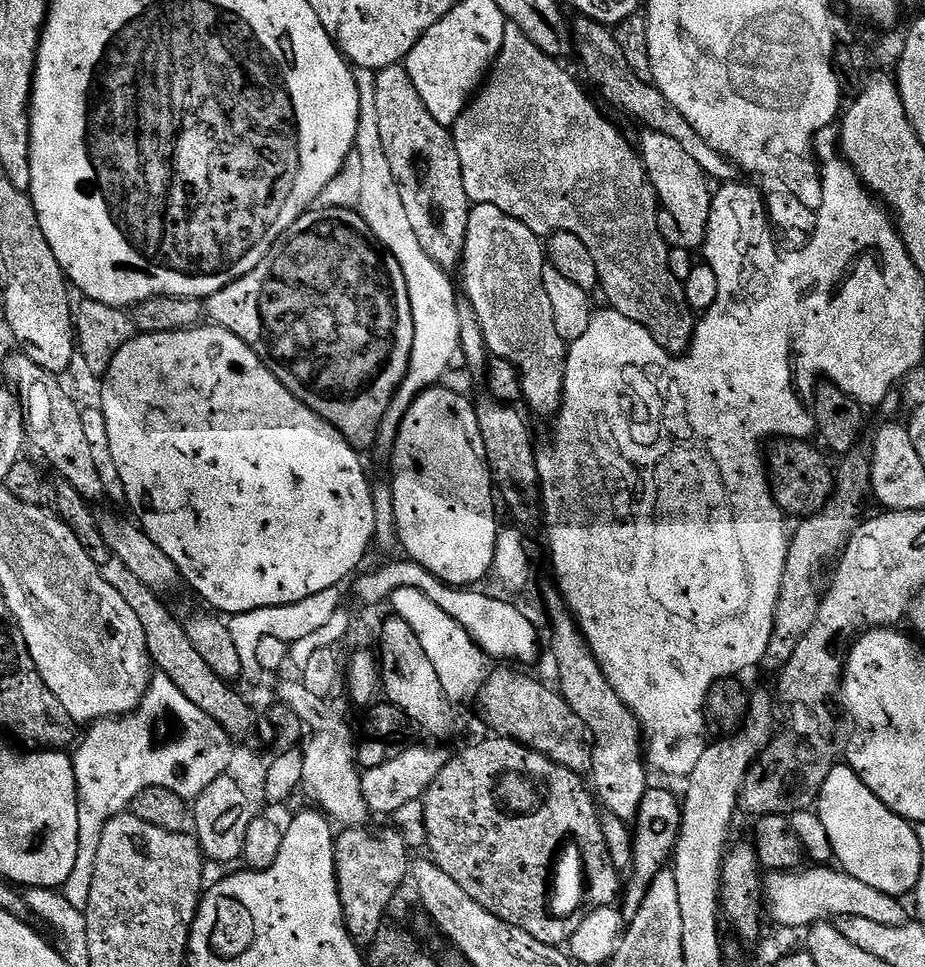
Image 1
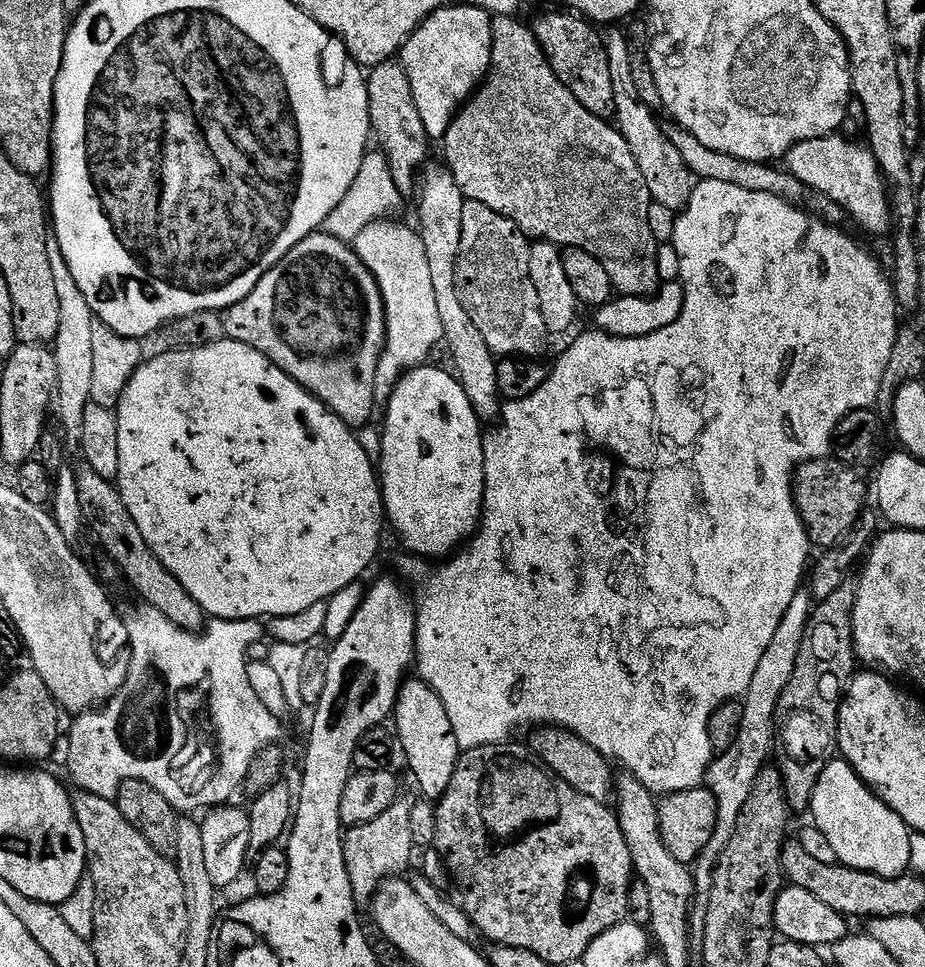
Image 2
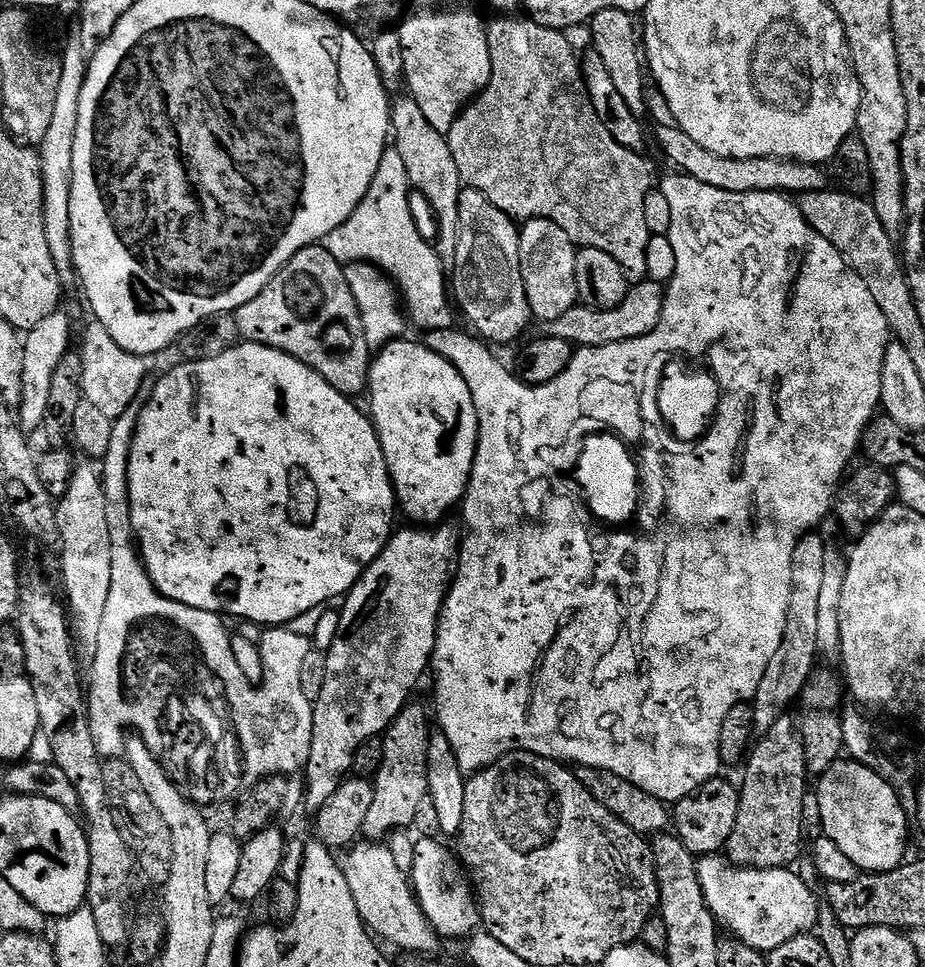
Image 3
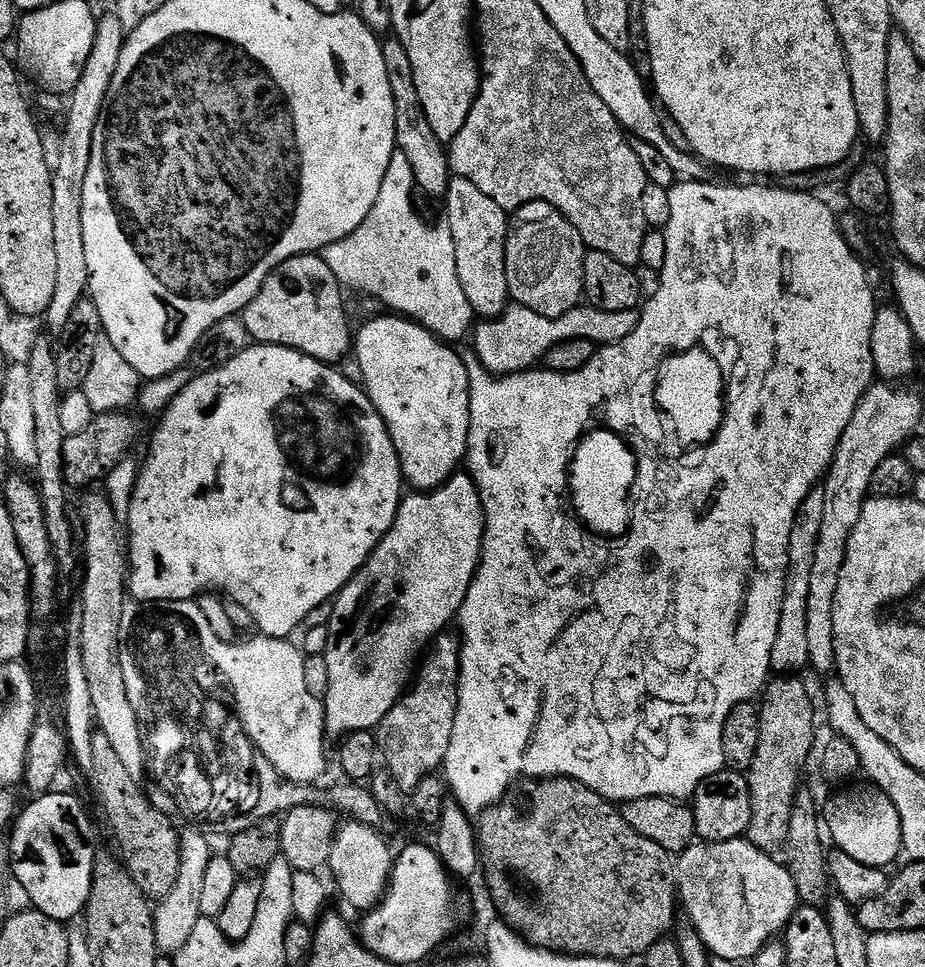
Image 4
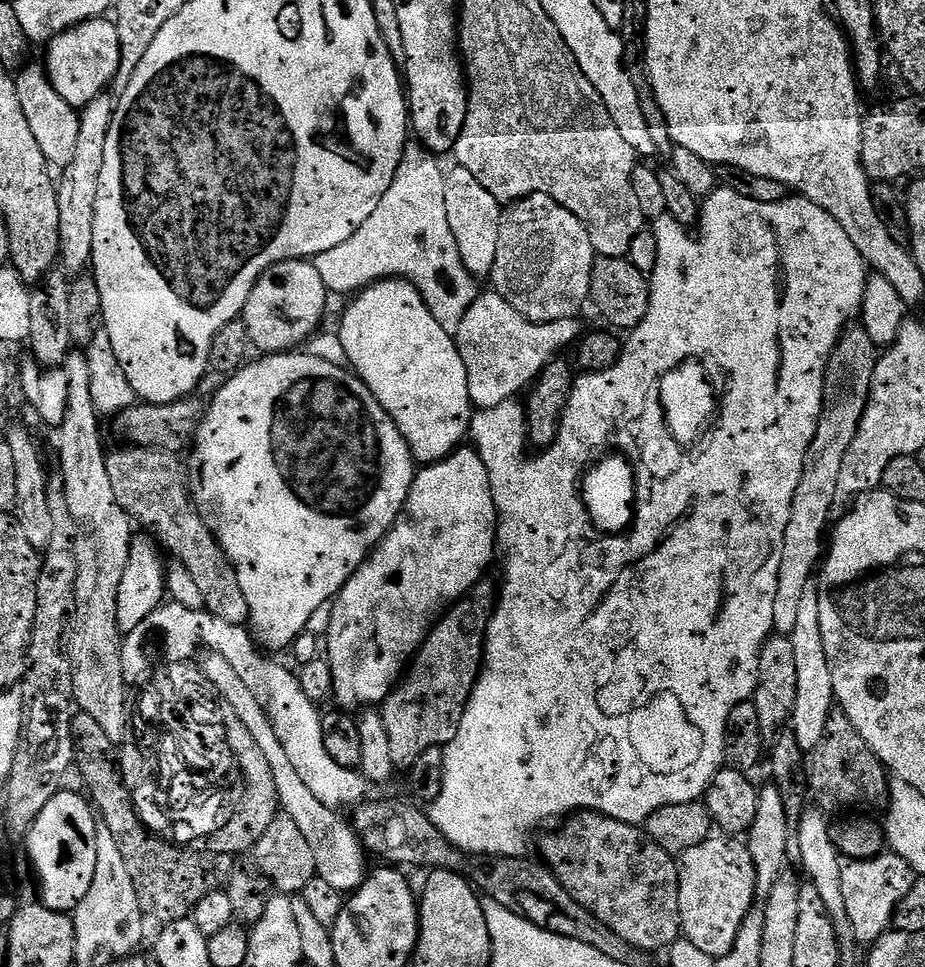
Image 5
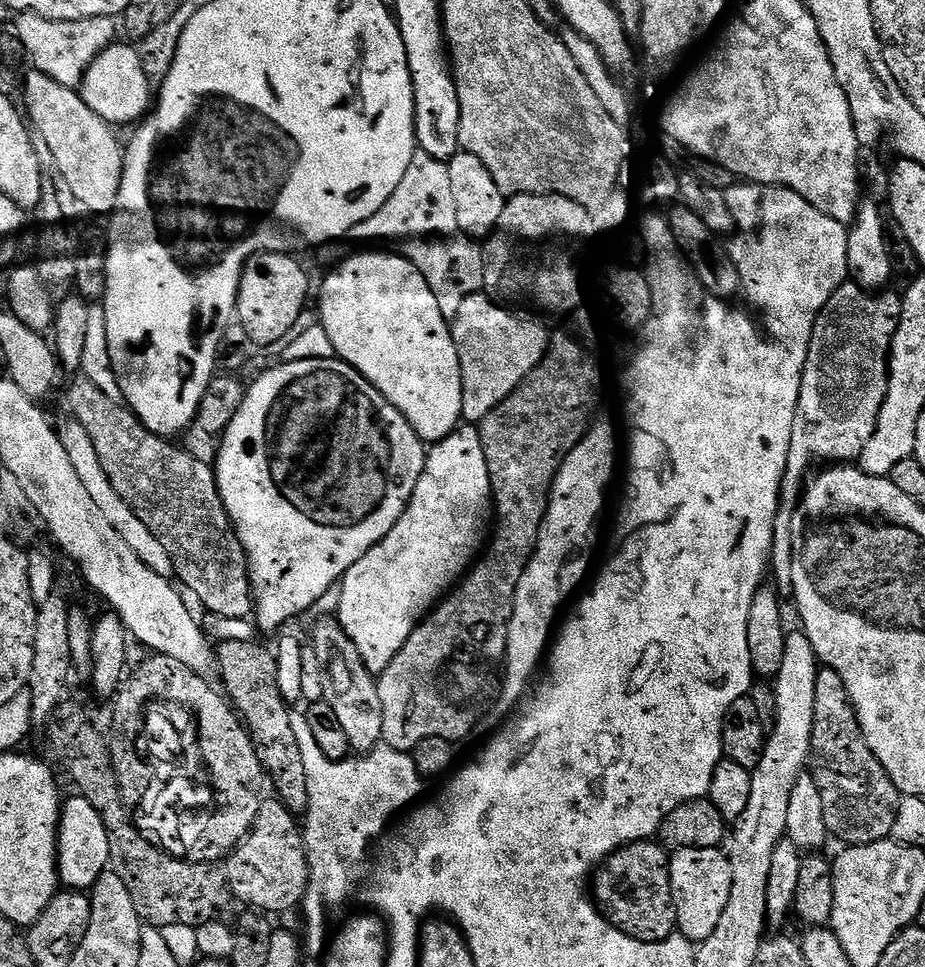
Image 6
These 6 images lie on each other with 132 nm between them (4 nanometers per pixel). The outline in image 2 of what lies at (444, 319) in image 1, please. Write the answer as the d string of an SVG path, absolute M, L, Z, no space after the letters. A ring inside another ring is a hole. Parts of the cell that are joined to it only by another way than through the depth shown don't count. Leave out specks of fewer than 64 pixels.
M367 228L362 230L362 234L358 234L354 241L354 247L361 260L365 262L373 262L372 260L377 260L380 264L373 263L371 265L371 270L373 274L376 275L376 281L380 283L380 290L384 294L384 313L386 314L386 322L388 323L388 338L384 341L384 353L380 355L380 361L378 362L378 378L376 379L376 399L380 402L386 402L392 396L393 390L396 388L396 383L403 378L405 372L411 372L414 368L419 368L421 366L427 365L429 363L428 355L435 350L436 347L441 347L442 341L444 339L444 330L442 328L442 314L438 312L438 298L434 296L434 282L430 280L430 266L427 262L421 262L422 253L424 247L420 241L419 235L415 231L412 232L408 228L404 228L401 232L395 232L392 228L384 228L380 232L380 248L376 244L371 244L372 235L374 234L372 228Z

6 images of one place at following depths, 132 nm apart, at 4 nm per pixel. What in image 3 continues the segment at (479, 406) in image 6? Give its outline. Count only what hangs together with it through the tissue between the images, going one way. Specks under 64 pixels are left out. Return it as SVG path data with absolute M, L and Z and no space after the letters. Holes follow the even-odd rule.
M645 278L629 287L626 298L614 306L614 310L594 310L583 306L571 308L562 314L562 318L547 325L547 335L566 338L573 346L582 348L597 348L614 342L626 342L630 338L642 338L650 334L662 318L665 291L665 285Z

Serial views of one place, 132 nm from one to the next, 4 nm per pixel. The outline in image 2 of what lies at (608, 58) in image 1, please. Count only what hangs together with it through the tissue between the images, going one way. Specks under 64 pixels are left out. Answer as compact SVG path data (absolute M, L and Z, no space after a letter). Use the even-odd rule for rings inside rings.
M675 122L665 123L664 133L670 138L670 142L674 142L678 154L682 154L682 162L686 162L692 175L700 180L730 182L734 186L742 186L742 190L754 190L758 194L774 194L788 204L803 206L805 209L811 210L815 215L827 220L829 224L840 226L845 223L843 220L846 220L846 213L843 208L838 207L833 200L827 200L824 196L813 192L801 180L794 178L794 174L790 174L775 163L759 164L710 150L706 146L702 146L702 142L698 142L698 138L694 138L694 134L690 134L690 130L686 130Z

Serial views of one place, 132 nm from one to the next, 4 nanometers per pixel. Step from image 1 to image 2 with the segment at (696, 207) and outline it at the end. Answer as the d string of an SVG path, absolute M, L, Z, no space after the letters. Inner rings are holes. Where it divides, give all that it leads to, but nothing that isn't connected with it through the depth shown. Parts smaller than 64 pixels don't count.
M620 32L604 36L606 58L610 62L610 78L614 78L614 124L620 129L622 138L626 138L630 154L634 154L634 162L638 162L638 170L642 170L646 178L646 186L653 201L679 213L690 202L690 194L696 189L698 180L692 175L686 162L682 162L682 154L678 154L674 142L670 142L670 138L664 133L664 124L656 121L651 106L644 101L644 96L636 85L636 72L632 69L633 45L625 33L624 36Z

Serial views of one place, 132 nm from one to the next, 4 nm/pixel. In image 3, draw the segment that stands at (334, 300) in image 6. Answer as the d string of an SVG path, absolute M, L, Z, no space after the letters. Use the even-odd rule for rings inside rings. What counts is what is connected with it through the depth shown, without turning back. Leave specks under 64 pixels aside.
M397 338L385 344L383 348L375 353L374 359L371 361L368 369L368 386L367 395L373 404L373 412L371 421L376 425L376 433L380 439L380 445L384 451L386 458L386 466L388 473L392 479L392 489L396 491L396 502L401 513L405 512L409 516L411 523L416 526L436 526L445 519L444 516L452 507L459 505L464 499L464 495L468 493L468 483L472 477L472 467L474 466L474 458L476 457L476 447L478 446L478 434L480 427L478 426L478 414L474 410L474 398L470 394L470 386L466 386L466 382L462 378L462 374L458 374L458 370L450 362L446 362L446 358L442 358L438 354L434 354L434 350L430 350L423 342L416 344L412 340L404 340L405 338Z

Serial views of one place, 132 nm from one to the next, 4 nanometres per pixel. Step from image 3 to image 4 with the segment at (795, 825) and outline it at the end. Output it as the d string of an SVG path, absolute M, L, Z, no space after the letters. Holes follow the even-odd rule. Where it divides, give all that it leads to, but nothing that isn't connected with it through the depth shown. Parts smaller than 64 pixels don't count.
M780 674L769 679L758 704L758 751L746 773L750 790L750 826L746 839L755 848L769 854L775 853L775 848L785 847L793 796L801 783L800 764L807 762L812 752L812 739L816 736L816 716L812 713L808 688L796 679L800 678L792 674Z

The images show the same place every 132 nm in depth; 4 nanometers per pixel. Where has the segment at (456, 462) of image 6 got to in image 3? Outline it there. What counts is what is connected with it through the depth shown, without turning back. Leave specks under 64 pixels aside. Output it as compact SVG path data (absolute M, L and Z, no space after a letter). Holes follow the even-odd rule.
M448 522L441 523L439 526L407 526L397 531L388 540L388 545L378 554L378 558L374 558L374 562L370 567L360 575L360 581L352 587L351 592L343 597L342 605L344 609L339 609L340 625L338 626L337 636L334 638L333 645L330 646L326 653L328 661L326 662L326 686L322 686L322 694L314 702L312 710L312 741L310 742L310 758L306 765L306 773L308 772L308 788L307 810L309 813L315 814L330 798L330 794L334 794L334 790L338 790L338 786L344 783L346 777L352 772L352 763L354 762L354 754L358 750L358 746L362 746L367 740L375 740L383 733L384 729L400 715L401 710L409 703L412 691L416 688L416 683L423 678L424 672L429 671L432 651L436 645L436 631L438 630L438 622L440 621L440 611L444 605L444 599L448 597L448 585L452 583L452 577L456 571L456 561L460 555L460 541L462 532L459 527L451 528Z

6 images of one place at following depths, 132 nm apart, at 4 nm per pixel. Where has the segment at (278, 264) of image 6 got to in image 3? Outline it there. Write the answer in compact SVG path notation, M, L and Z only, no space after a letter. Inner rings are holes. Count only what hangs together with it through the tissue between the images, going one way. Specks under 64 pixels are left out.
M322 246L304 248L246 306L236 309L241 337L249 344L282 350L310 366L343 396L361 395L368 386L370 349L354 302L350 276Z

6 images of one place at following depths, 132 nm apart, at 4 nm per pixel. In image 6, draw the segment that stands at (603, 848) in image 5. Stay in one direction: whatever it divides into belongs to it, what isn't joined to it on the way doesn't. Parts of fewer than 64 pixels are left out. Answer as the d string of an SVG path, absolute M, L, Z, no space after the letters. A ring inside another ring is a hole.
M640 840L637 844L625 844L613 852L594 873L596 907L615 928L622 930L622 934L638 942L662 942L677 931L669 859L669 853L659 843Z

